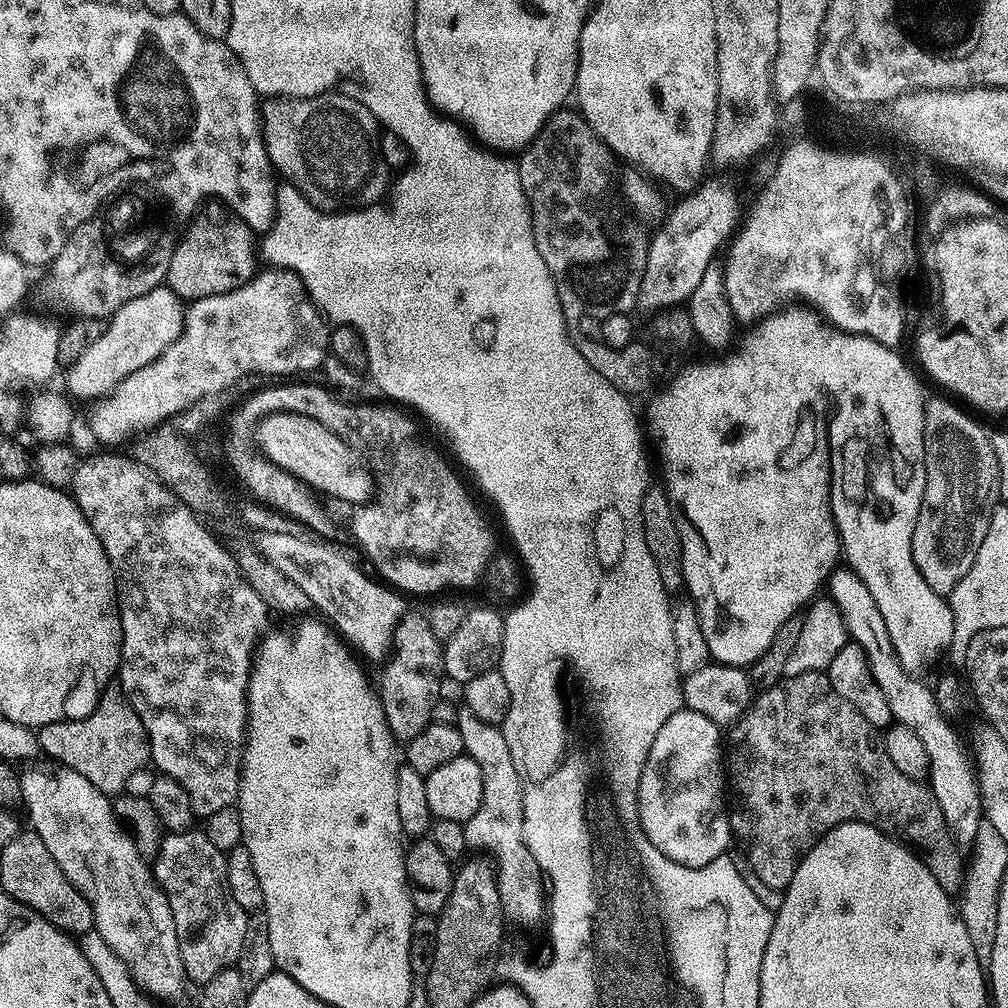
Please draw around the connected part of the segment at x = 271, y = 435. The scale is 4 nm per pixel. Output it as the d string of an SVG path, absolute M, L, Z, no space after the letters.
M288 412L268 416L256 428L256 442L270 462L276 463L294 480L299 480L321 497L333 496L351 506L359 506L373 499L372 472L346 441L314 418Z

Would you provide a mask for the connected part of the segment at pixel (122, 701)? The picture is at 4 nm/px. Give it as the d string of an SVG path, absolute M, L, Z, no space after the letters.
M116 678L104 687L98 706L94 706L86 718L43 724L38 730L38 739L43 755L57 760L61 769L82 774L90 786L109 798L121 795L126 778L130 778L134 770L145 767L152 755L146 726L142 726L142 718L138 718L134 706L130 706L124 688Z

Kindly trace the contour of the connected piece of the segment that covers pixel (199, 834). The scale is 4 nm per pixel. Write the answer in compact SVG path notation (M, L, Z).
M191 828L167 833L152 862L156 883L170 902L185 977L198 986L235 963L246 934L249 913L242 910L230 894L226 860L227 855L218 850L202 830Z

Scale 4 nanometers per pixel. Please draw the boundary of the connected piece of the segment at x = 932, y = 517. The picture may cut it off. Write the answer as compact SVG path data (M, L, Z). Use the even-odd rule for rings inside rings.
M936 396L933 400L931 397L924 406L926 490L922 494L922 506L918 510L912 539L914 566L918 566L922 578L926 578L926 586L941 594L951 593L952 587L964 577L966 570L974 566L974 554L978 554L978 546L982 546L982 538L986 538L992 509L996 507L1000 495L1000 471L992 436L984 433L983 426L971 420L959 408L961 405L956 404Z

